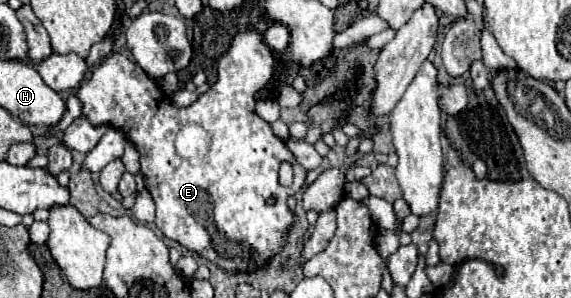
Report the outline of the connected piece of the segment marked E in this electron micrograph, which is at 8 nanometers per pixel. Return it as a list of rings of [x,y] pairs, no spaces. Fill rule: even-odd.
[[[246,31],[246,33],[238,33],[238,35],[234,37],[234,41],[232,41],[230,51],[220,57],[220,61],[218,61],[218,81],[216,81],[204,95],[200,95],[200,99],[194,101],[190,107],[184,107],[184,109],[174,107],[174,105],[170,103],[170,99],[162,93],[162,89],[156,85],[156,81],[150,79],[150,77],[142,71],[142,67],[138,67],[136,63],[132,63],[128,57],[124,57],[124,55],[120,55],[120,53],[114,53],[114,55],[110,55],[108,59],[104,59],[104,61],[100,63],[100,67],[94,69],[92,77],[80,85],[80,91],[78,91],[78,99],[82,101],[82,115],[88,117],[90,123],[94,123],[94,125],[108,123],[108,125],[112,125],[112,127],[122,129],[124,135],[126,135],[130,141],[134,141],[136,147],[140,149],[140,153],[142,153],[140,165],[142,165],[142,173],[146,175],[146,189],[150,191],[150,195],[152,195],[152,199],[154,199],[154,203],[156,203],[156,221],[154,221],[156,227],[158,227],[168,239],[178,241],[178,243],[184,245],[188,251],[202,255],[204,259],[208,259],[210,263],[218,265],[218,267],[220,267],[222,271],[226,271],[226,273],[252,273],[252,271],[256,271],[258,267],[266,267],[268,261],[284,247],[284,243],[286,243],[286,239],[288,239],[288,233],[292,231],[292,227],[294,227],[296,221],[298,221],[296,213],[286,205],[286,199],[288,199],[292,193],[300,191],[300,187],[304,185],[304,179],[306,179],[306,169],[294,159],[294,155],[292,155],[292,151],[286,147],[286,143],[272,133],[270,125],[268,125],[264,119],[260,119],[258,113],[256,113],[256,109],[254,109],[254,105],[256,105],[254,95],[256,95],[258,89],[262,89],[262,87],[270,81],[272,73],[274,73],[274,53],[272,53],[272,49],[264,43],[264,39],[262,39],[260,33],[256,33],[256,31]],[[284,161],[292,163],[292,167],[294,167],[294,183],[292,183],[290,187],[282,187],[282,185],[278,183],[278,169],[280,169],[280,165],[282,165]],[[270,197],[276,199],[274,205],[268,203]]]

